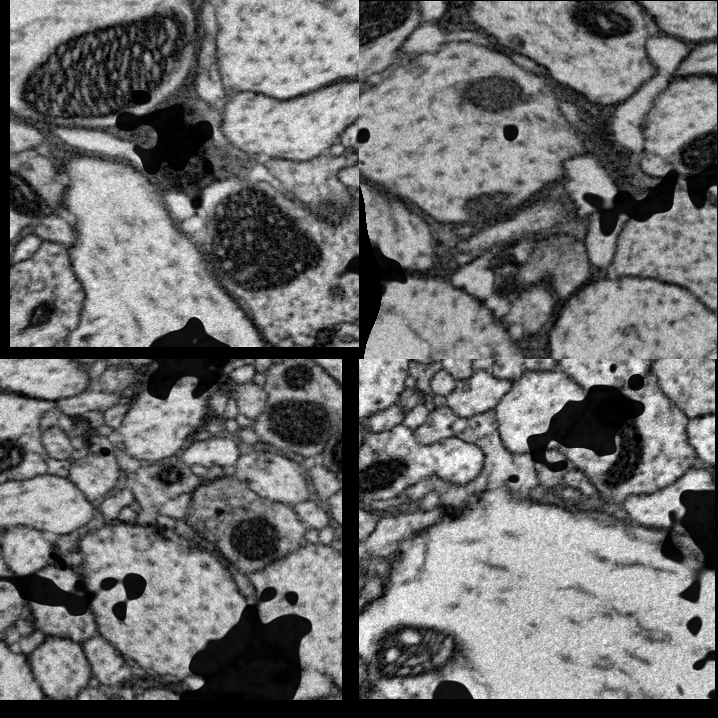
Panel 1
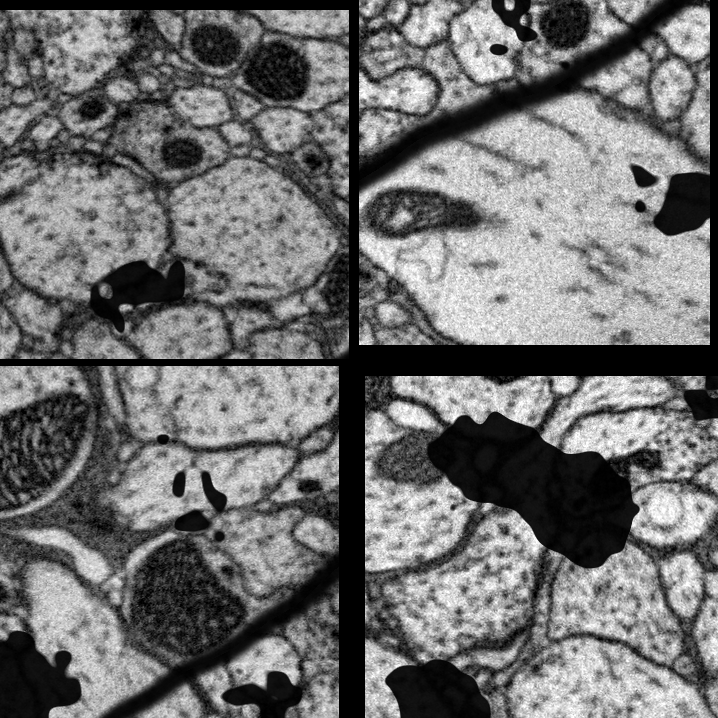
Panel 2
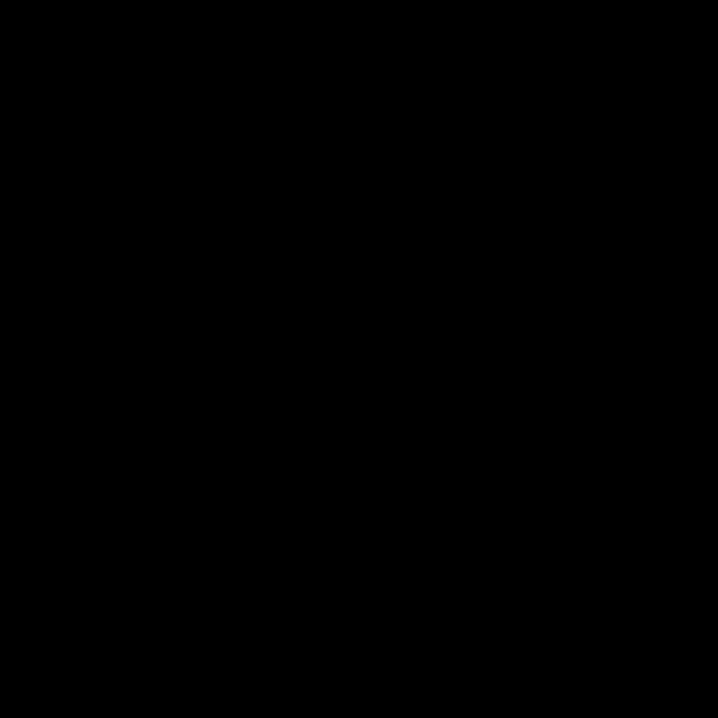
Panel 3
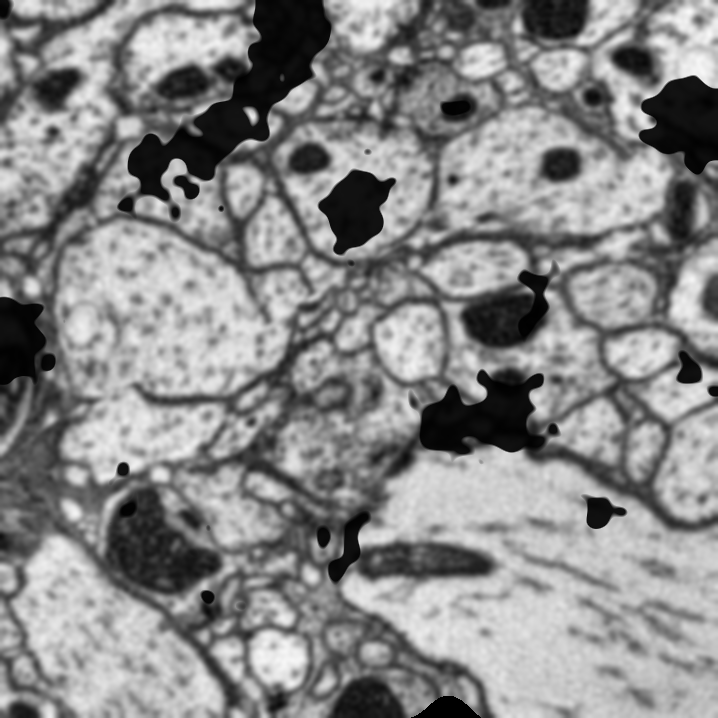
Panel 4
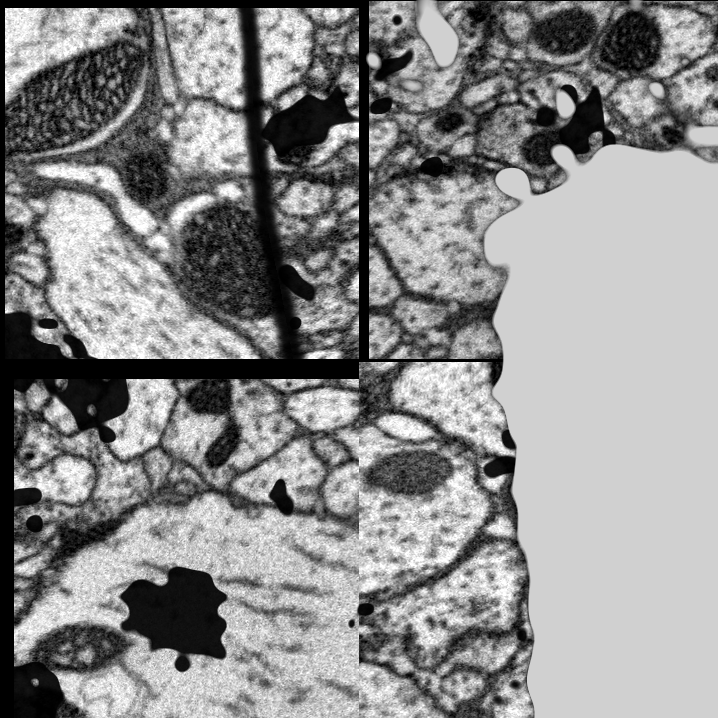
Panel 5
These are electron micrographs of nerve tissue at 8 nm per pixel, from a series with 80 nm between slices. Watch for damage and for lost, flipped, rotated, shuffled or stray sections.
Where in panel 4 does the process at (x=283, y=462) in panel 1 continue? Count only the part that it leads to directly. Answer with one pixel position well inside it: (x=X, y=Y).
(x=478, y=61)

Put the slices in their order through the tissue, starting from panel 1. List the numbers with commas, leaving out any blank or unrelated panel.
1, 5, 2, 4

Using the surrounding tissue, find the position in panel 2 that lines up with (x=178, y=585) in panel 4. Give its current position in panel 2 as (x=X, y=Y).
(x=201, y=642)

